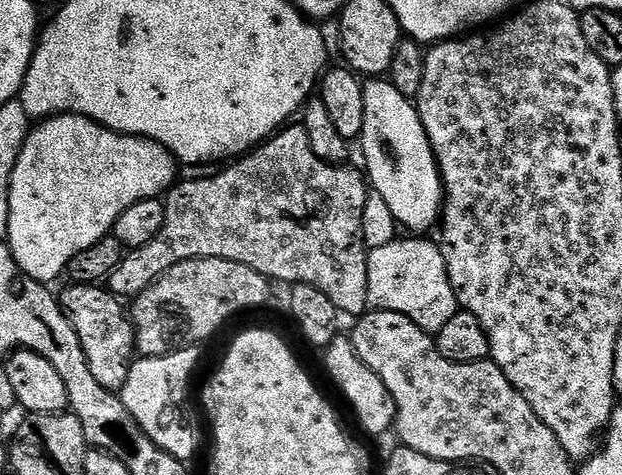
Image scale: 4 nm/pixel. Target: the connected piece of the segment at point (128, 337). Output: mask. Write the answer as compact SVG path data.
M69 284L65 291L60 291L59 301L69 323L75 328L75 336L79 336L79 344L83 344L83 352L87 356L87 364L91 364L95 380L99 380L103 388L120 392L123 384L127 384L127 372L133 367L137 348L137 335L133 332L126 307L125 310L121 307L124 306L122 299L110 294L101 284Z

